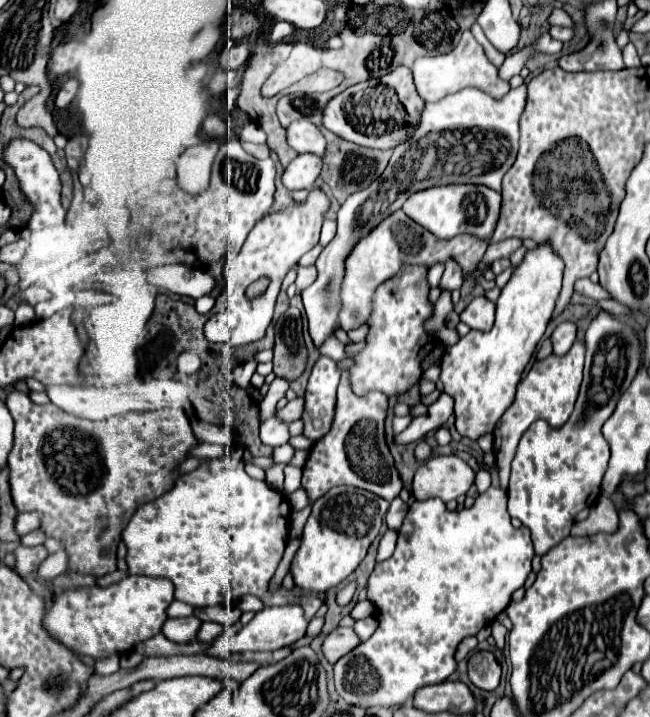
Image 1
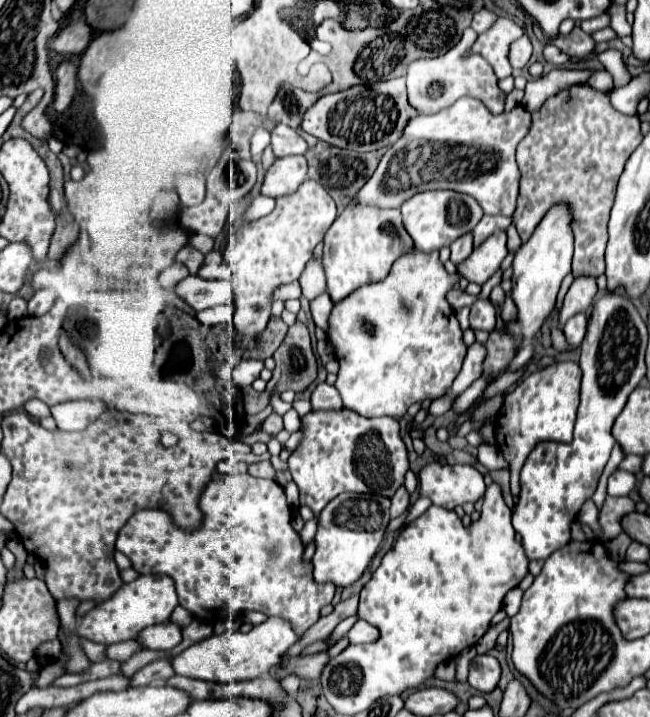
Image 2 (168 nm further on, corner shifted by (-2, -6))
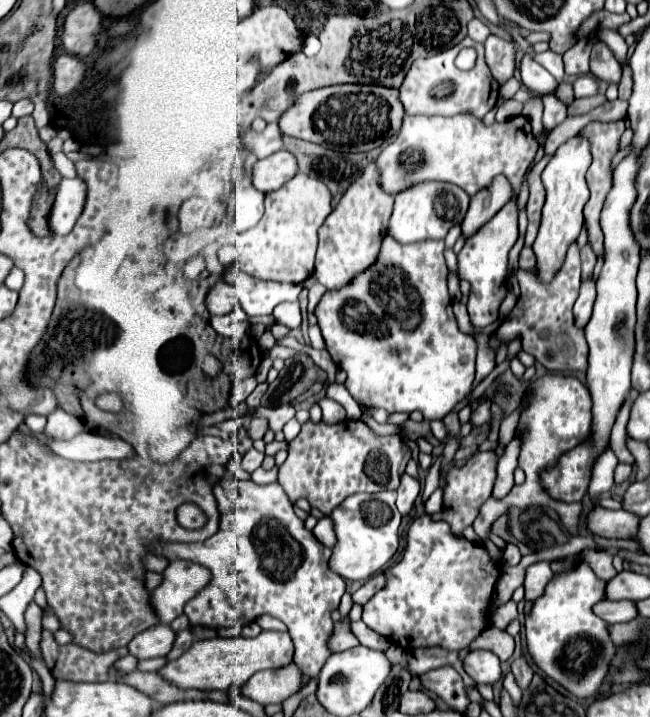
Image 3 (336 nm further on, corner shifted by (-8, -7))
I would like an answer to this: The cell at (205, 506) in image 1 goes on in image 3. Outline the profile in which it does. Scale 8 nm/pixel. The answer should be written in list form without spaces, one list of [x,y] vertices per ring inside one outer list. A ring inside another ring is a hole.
[[[226,476],[212,490],[220,506],[218,532],[204,542],[156,544],[152,550],[158,556],[168,556],[168,560],[184,558],[198,562],[212,572],[212,582],[184,608],[192,628],[242,628],[262,614],[282,620],[298,652],[294,664],[304,674],[304,682],[300,684],[304,688],[318,676],[326,658],[332,654],[328,648],[334,632],[330,614],[340,606],[340,598],[346,592],[344,578],[328,568],[332,550],[306,530],[278,482],[258,486],[252,480]]]

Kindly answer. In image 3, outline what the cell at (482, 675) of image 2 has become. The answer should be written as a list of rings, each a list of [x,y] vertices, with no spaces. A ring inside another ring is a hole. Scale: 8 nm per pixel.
[[[490,650],[468,652],[462,660],[462,668],[476,684],[494,684],[502,678],[500,660]]]

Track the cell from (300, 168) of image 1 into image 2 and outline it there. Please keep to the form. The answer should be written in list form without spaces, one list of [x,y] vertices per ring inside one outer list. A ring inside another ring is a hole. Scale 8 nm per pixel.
[[[304,155],[280,157],[266,173],[262,183],[262,195],[268,197],[284,197],[286,193],[294,193],[302,181],[308,179],[308,161]]]

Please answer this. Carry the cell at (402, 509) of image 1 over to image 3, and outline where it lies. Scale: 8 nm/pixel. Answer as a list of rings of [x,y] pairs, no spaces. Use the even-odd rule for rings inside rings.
[[[408,474],[402,476],[402,482],[398,486],[398,510],[402,514],[408,514],[420,494],[420,482]]]

